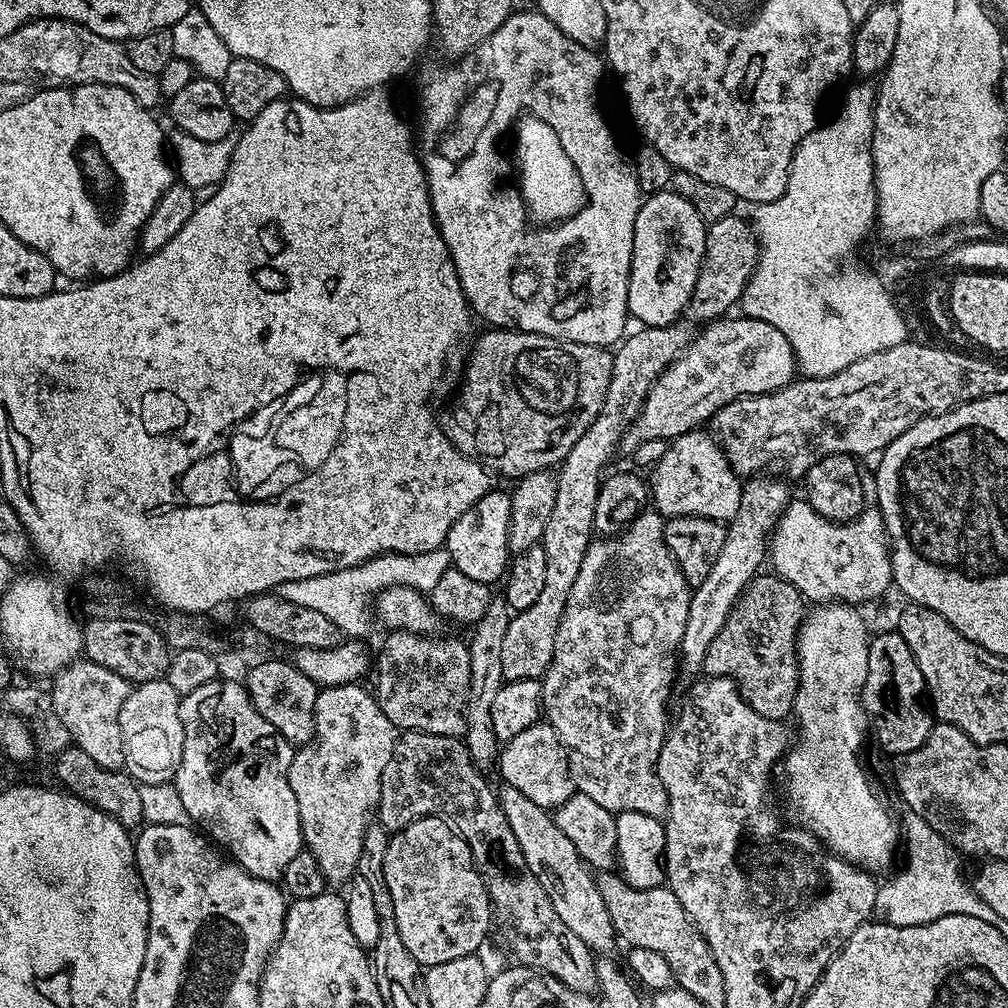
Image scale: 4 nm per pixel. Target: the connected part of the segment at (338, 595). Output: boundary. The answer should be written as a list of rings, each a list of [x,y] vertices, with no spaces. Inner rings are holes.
[[[441,546],[407,556],[401,552],[390,552],[375,556],[372,560],[362,562],[353,568],[338,570],[330,574],[322,574],[314,578],[302,578],[298,582],[286,582],[278,595],[286,598],[286,602],[298,602],[298,606],[310,606],[310,610],[318,610],[338,626],[338,630],[348,638],[367,637],[368,627],[374,624],[373,604],[380,593],[388,588],[416,588],[425,594],[431,593],[434,582],[442,578],[442,574],[450,567],[447,547]]]

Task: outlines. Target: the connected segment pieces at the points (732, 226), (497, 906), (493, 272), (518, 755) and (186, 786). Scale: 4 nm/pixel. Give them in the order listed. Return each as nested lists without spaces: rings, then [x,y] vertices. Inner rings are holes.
[[[739,214],[722,218],[707,225],[708,237],[704,247],[704,260],[700,263],[700,273],[694,282],[694,290],[688,299],[686,316],[689,321],[711,322],[727,317],[731,308],[740,303],[740,296],[746,290],[760,261],[760,243],[751,223],[748,224]]]
[[[401,731],[390,754],[390,762],[386,762],[386,770],[382,770],[378,822],[385,832],[395,834],[423,816],[437,816],[445,820],[468,844],[476,873],[488,890],[498,924],[508,928],[508,948],[516,959],[513,961],[519,967],[533,968],[535,972],[545,972],[547,976],[558,978],[558,982],[575,992],[595,993],[596,964],[593,949],[588,948],[586,942],[582,942],[582,938],[578,938],[578,934],[574,934],[574,930],[570,930],[570,926],[558,918],[554,906],[550,906],[546,890],[542,890],[538,878],[528,872],[526,858],[522,858],[522,846],[518,846],[518,838],[514,838],[514,830],[510,830],[510,822],[506,822],[506,814],[502,814],[497,793],[480,776],[483,776],[481,769],[472,763],[468,745],[463,739]]]
[[[520,10],[513,11],[512,15],[506,18],[506,22],[502,22],[502,26],[498,26],[498,30],[494,30],[494,34],[490,34],[490,38],[486,38],[480,44],[476,45],[472,51],[465,52],[463,56],[459,57],[459,59],[455,61],[456,65],[454,65],[453,68],[448,68],[445,72],[438,73],[437,76],[434,77],[433,80],[430,81],[429,84],[420,92],[420,132],[418,128],[418,155],[421,164],[423,164],[426,169],[426,175],[428,177],[428,191],[430,194],[430,202],[432,203],[432,213],[436,219],[440,236],[446,242],[448,253],[456,267],[456,273],[460,279],[460,285],[464,291],[464,296],[468,299],[468,306],[472,309],[473,313],[479,317],[479,319],[481,316],[481,318],[488,323],[485,325],[491,326],[496,330],[515,330],[517,332],[533,332],[539,336],[555,336],[569,344],[598,344],[601,346],[612,346],[625,335],[626,329],[624,329],[624,323],[629,323],[630,320],[630,313],[628,311],[628,287],[630,286],[630,266],[632,265],[632,255],[634,254],[634,222],[638,218],[638,210],[642,203],[642,193],[639,188],[638,178],[636,177],[636,169],[634,169],[633,165],[630,163],[629,157],[627,160],[627,158],[620,153],[620,148],[616,145],[616,136],[612,133],[612,128],[608,125],[607,118],[600,113],[600,75],[602,75],[603,72],[606,72],[606,68],[602,63],[601,57],[597,55],[593,49],[583,48],[583,46],[578,42],[574,42],[566,34],[562,34],[562,30],[558,30],[558,26],[554,26],[554,22],[550,22],[550,18],[546,18],[539,10],[531,11],[532,12],[520,12]],[[525,114],[538,117],[538,119],[542,122],[546,122],[553,130],[555,130],[558,134],[558,138],[562,142],[562,146],[566,150],[566,154],[570,158],[570,162],[574,162],[574,166],[578,170],[580,181],[584,183],[584,194],[586,197],[584,207],[579,208],[579,210],[577,210],[573,216],[568,217],[568,219],[559,221],[551,226],[533,226],[530,223],[530,217],[524,202],[524,197],[520,195],[519,191],[517,191],[513,185],[512,188],[508,185],[508,164],[510,168],[509,157],[507,160],[507,158],[500,153],[500,139],[503,138],[504,131],[506,131],[508,127],[509,131],[509,129],[511,129],[513,125],[515,125]],[[447,168],[450,168],[448,172],[448,190],[443,190],[444,171],[446,171]]]
[[[547,722],[530,726],[530,730],[522,730],[522,734],[507,741],[498,756],[499,768],[499,779],[503,783],[514,786],[514,790],[522,790],[530,802],[538,802],[543,808],[555,810],[574,794],[572,775],[568,772],[568,753]]]
[[[217,678],[180,701],[184,741],[182,762],[174,783],[178,798],[182,798],[182,806],[186,806],[186,814],[190,814],[201,833],[211,837],[221,849],[229,848],[236,863],[250,875],[276,882],[283,877],[294,854],[301,852],[303,844],[300,843],[306,840],[300,833],[298,798],[294,798],[294,790],[290,790],[288,781],[294,748],[274,730],[270,722],[266,722],[266,718],[262,718],[262,714],[258,714],[243,683],[236,681],[235,684],[224,679]]]

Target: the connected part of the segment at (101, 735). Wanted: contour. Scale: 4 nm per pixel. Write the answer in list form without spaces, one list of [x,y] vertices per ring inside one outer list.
[[[77,658],[73,664],[68,664],[51,677],[50,684],[54,714],[58,714],[62,726],[66,726],[69,741],[90,754],[98,766],[121,771],[124,768],[124,747],[118,714],[130,691],[128,680],[114,674],[114,670],[106,670],[106,666]]]

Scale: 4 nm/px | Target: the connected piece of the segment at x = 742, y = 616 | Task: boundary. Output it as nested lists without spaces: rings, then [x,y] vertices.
[[[757,574],[755,578],[748,582],[747,586],[744,587],[744,595],[737,600],[731,614],[726,618],[726,626],[722,630],[718,630],[718,638],[714,638],[714,642],[710,642],[710,650],[706,650],[706,658],[704,659],[703,675],[705,677],[725,676],[736,681],[736,687],[740,689],[740,695],[743,696],[744,701],[756,710],[758,714],[762,714],[771,720],[784,722],[787,721],[787,716],[791,717],[793,715],[796,691],[800,685],[800,661],[796,659],[796,635],[800,632],[800,625],[804,623],[806,601],[793,584],[787,584],[775,574],[769,574],[769,576],[764,575]]]

